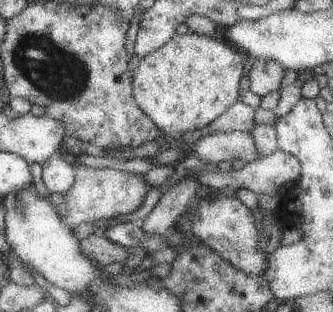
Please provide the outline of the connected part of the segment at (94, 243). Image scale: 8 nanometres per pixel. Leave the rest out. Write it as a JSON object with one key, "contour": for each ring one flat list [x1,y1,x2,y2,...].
{"contour":[[101,232,80,240,79,248,83,256,96,265,109,265,113,262,120,264,129,256,128,249,110,243]]}

